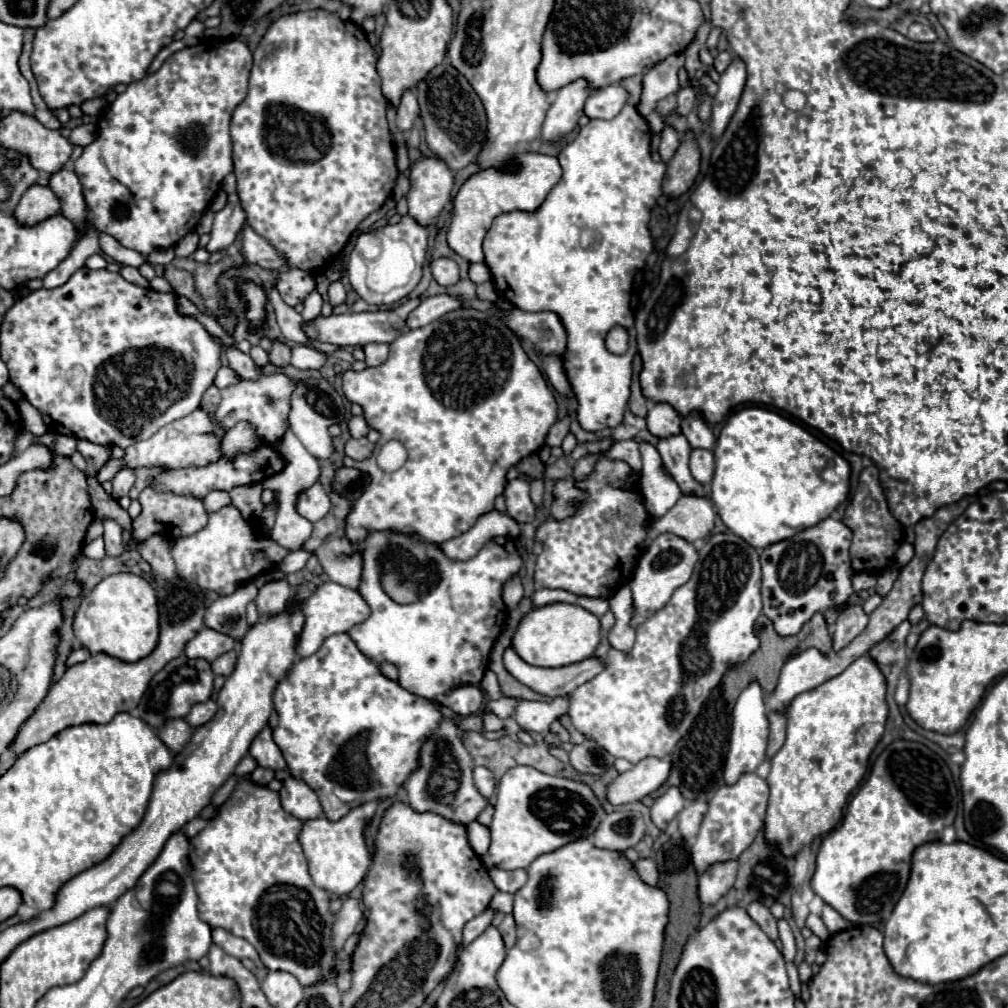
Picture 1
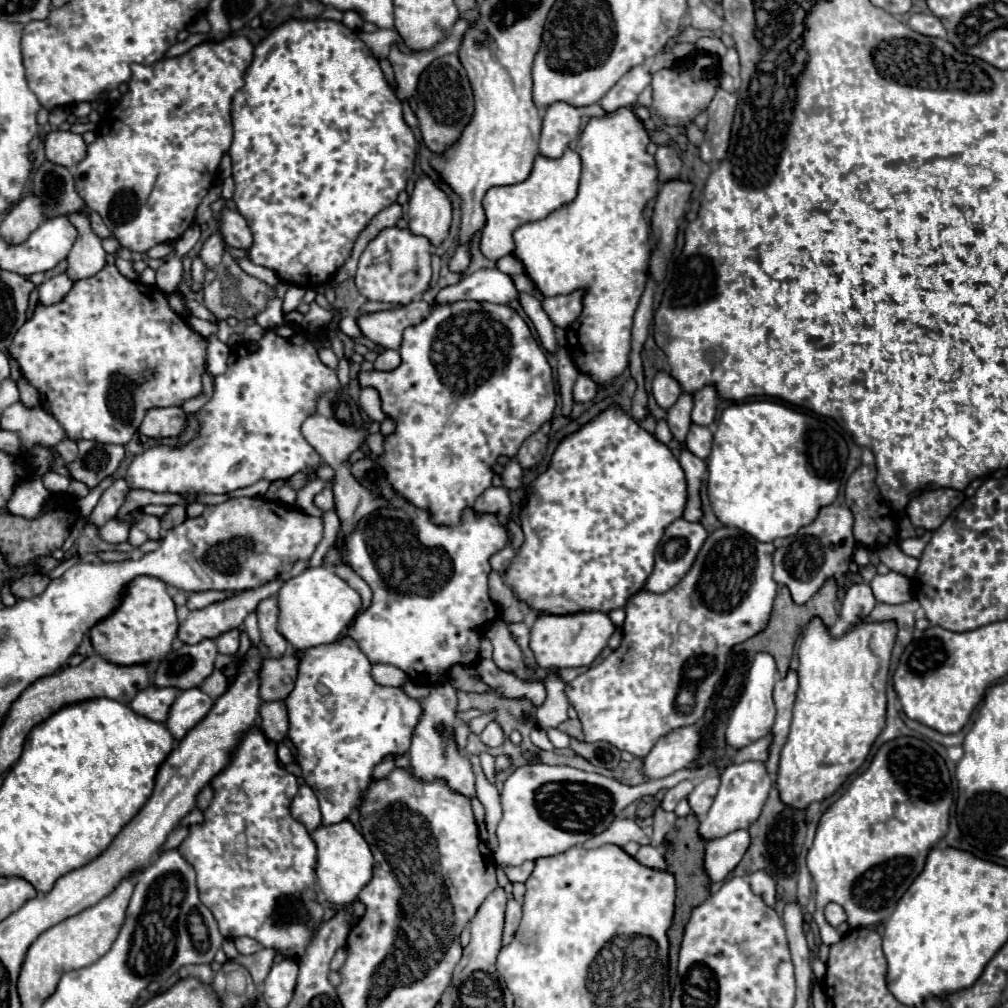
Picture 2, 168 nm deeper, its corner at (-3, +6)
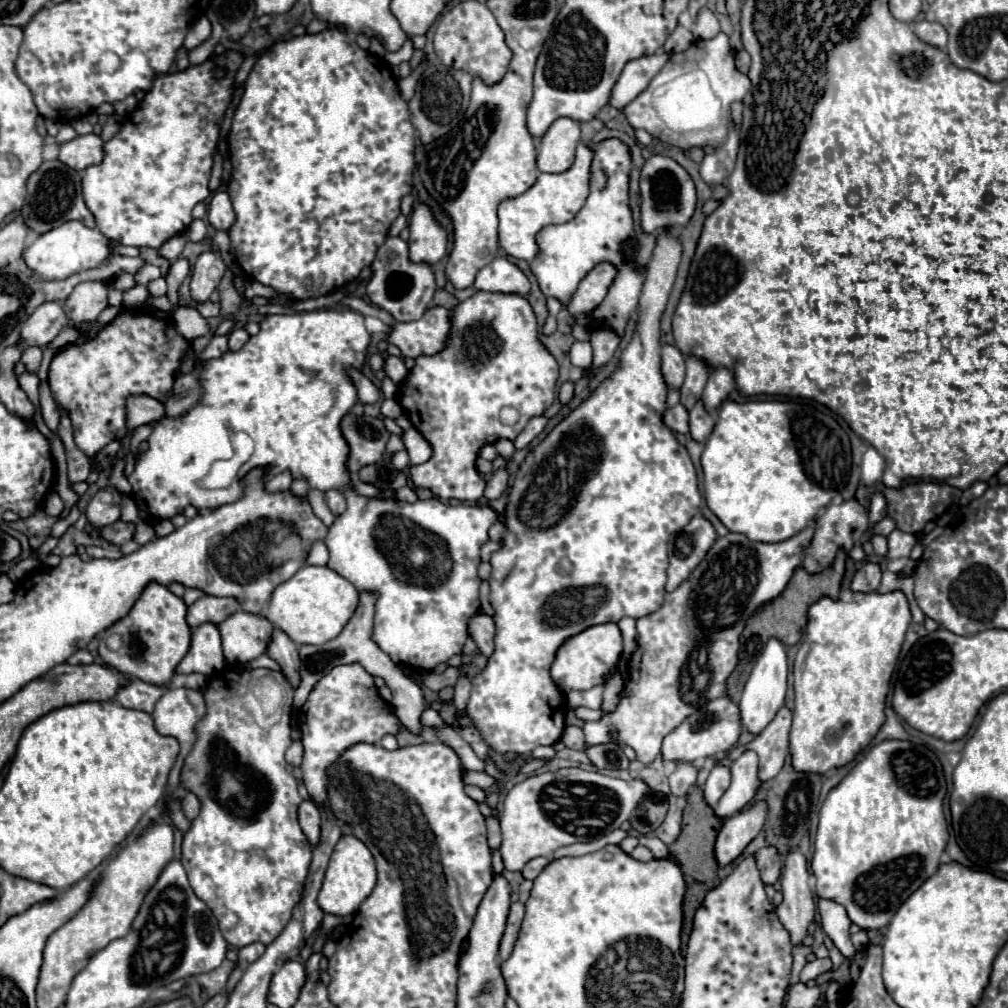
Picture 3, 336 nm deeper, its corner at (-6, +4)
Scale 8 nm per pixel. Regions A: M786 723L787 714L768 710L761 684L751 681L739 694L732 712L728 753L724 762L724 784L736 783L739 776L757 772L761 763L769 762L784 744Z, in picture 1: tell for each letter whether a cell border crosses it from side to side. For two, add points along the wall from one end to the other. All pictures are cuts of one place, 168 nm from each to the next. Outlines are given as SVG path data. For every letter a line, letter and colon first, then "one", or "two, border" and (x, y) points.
A: two, border (768, 710), (769, 731), (765, 748), (765, 759), (767, 761)

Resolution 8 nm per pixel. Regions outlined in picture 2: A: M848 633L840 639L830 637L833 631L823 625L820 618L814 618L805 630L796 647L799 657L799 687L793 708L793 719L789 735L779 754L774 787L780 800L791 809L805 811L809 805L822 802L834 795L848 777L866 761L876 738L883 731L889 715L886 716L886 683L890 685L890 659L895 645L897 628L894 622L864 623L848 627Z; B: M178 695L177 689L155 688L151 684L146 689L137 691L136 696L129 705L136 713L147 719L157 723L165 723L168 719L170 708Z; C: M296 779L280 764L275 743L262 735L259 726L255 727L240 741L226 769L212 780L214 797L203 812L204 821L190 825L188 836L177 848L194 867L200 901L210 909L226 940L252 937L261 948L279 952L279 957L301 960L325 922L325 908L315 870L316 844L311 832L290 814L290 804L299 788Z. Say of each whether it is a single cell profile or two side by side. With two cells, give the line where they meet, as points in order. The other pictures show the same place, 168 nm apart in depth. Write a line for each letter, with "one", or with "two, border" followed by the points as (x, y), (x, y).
A: one
B: one
C: one

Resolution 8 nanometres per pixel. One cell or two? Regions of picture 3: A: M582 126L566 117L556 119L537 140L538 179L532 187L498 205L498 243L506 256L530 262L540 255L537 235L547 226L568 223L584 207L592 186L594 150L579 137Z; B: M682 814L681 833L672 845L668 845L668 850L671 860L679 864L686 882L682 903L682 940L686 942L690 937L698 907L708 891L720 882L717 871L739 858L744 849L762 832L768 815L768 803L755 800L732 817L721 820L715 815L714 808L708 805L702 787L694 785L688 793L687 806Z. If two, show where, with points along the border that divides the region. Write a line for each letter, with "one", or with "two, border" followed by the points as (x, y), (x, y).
A: two, border (581, 139), (576, 145), (574, 160), (567, 170), (560, 173), (540, 173)
B: two, border (724, 820), (716, 834), (713, 849), (716, 861), (720, 867)

